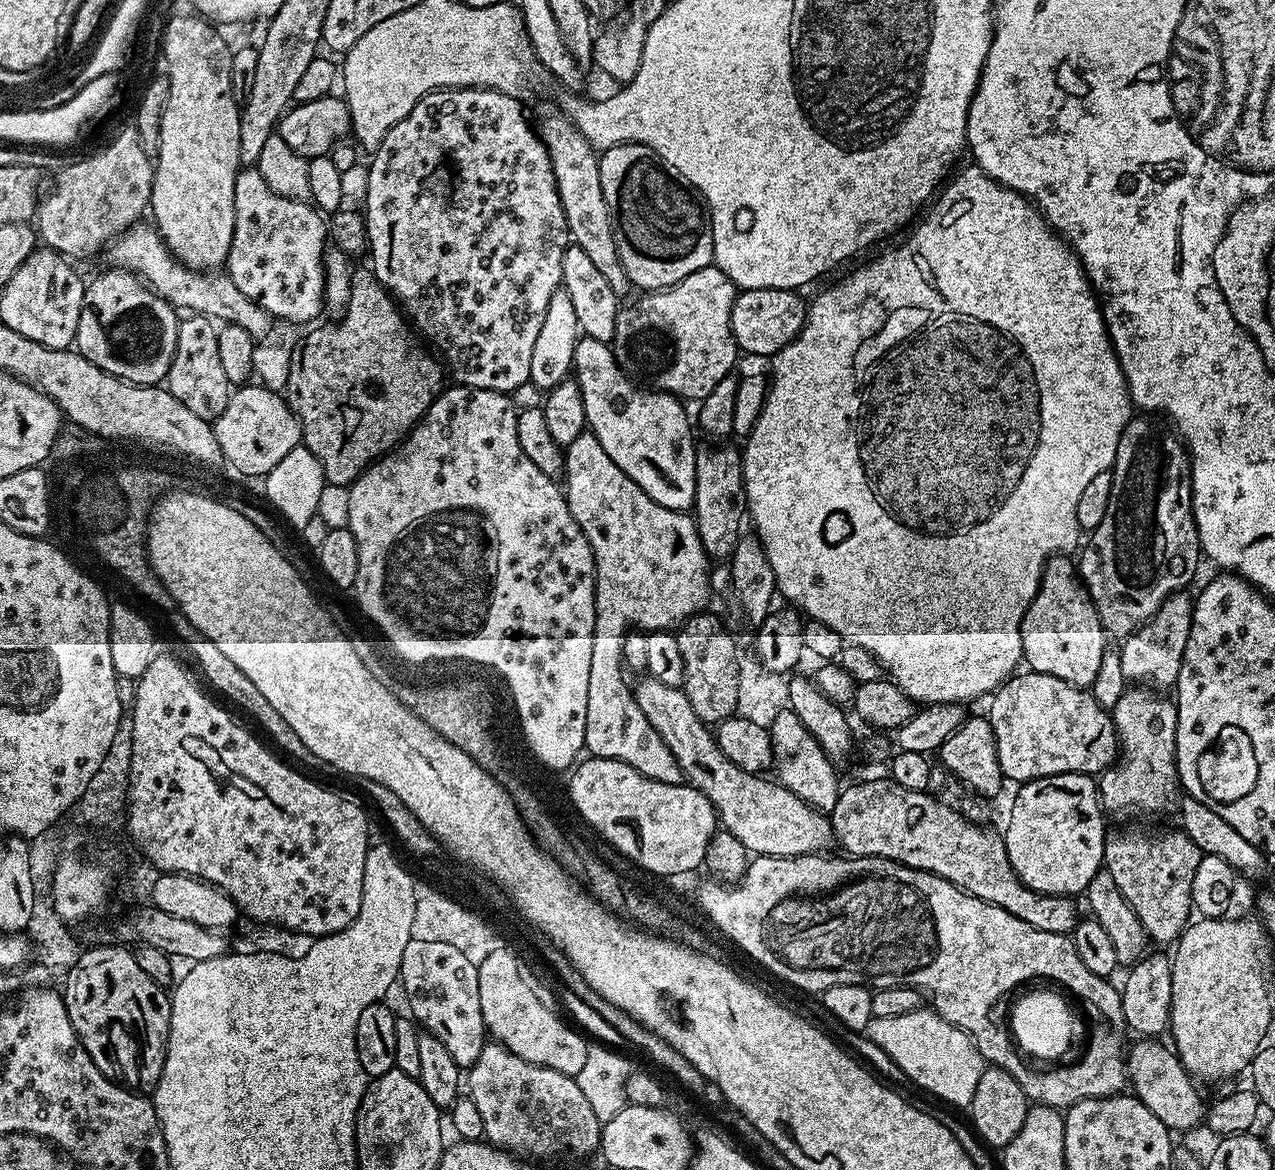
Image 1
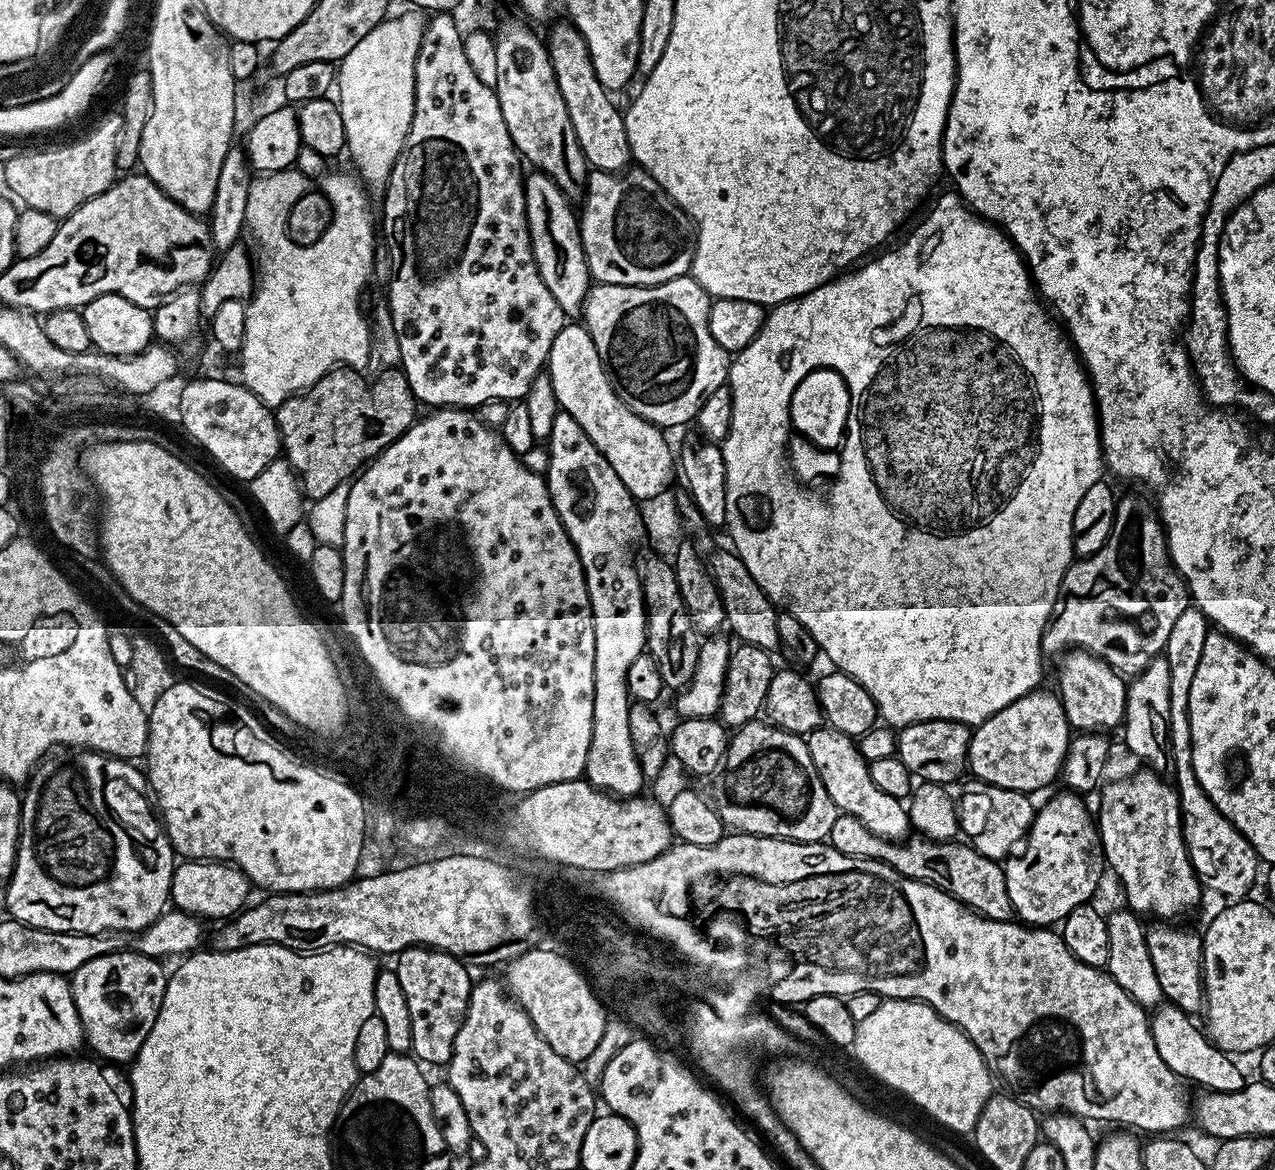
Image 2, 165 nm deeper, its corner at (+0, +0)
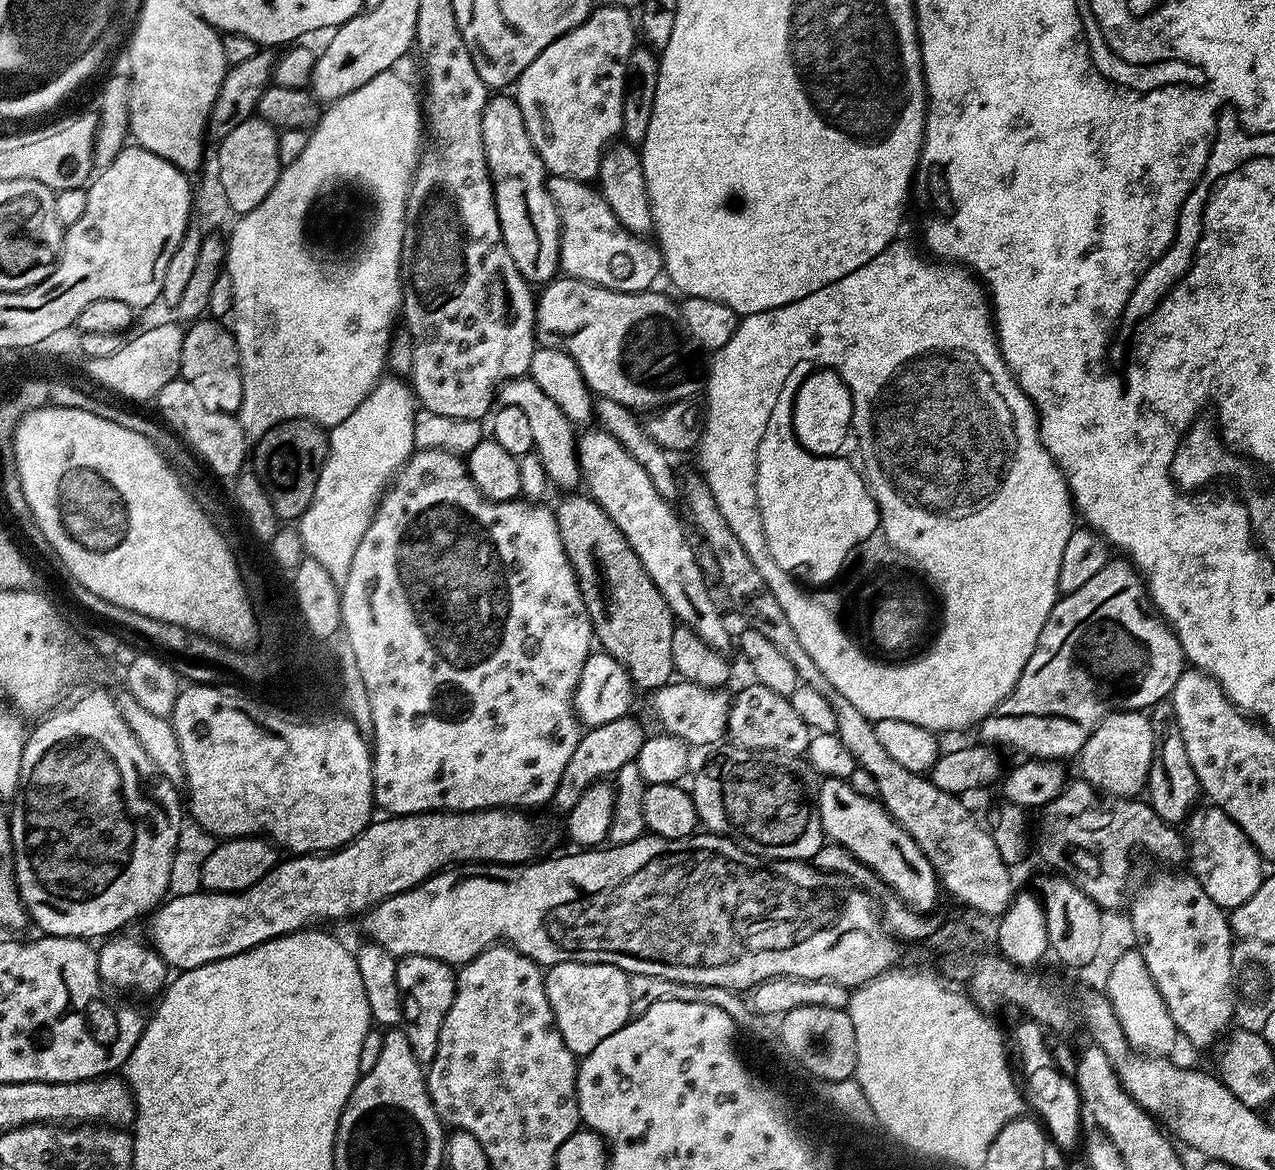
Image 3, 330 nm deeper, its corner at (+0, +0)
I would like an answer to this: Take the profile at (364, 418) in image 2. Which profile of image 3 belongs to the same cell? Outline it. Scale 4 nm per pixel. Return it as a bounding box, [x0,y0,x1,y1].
[254,420,328,522]

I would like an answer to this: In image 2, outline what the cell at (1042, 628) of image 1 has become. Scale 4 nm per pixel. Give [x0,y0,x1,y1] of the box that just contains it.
[1058,650,1128,734]

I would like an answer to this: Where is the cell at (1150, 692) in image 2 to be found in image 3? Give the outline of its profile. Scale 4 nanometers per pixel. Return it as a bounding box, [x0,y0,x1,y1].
[1146,699,1202,826]

